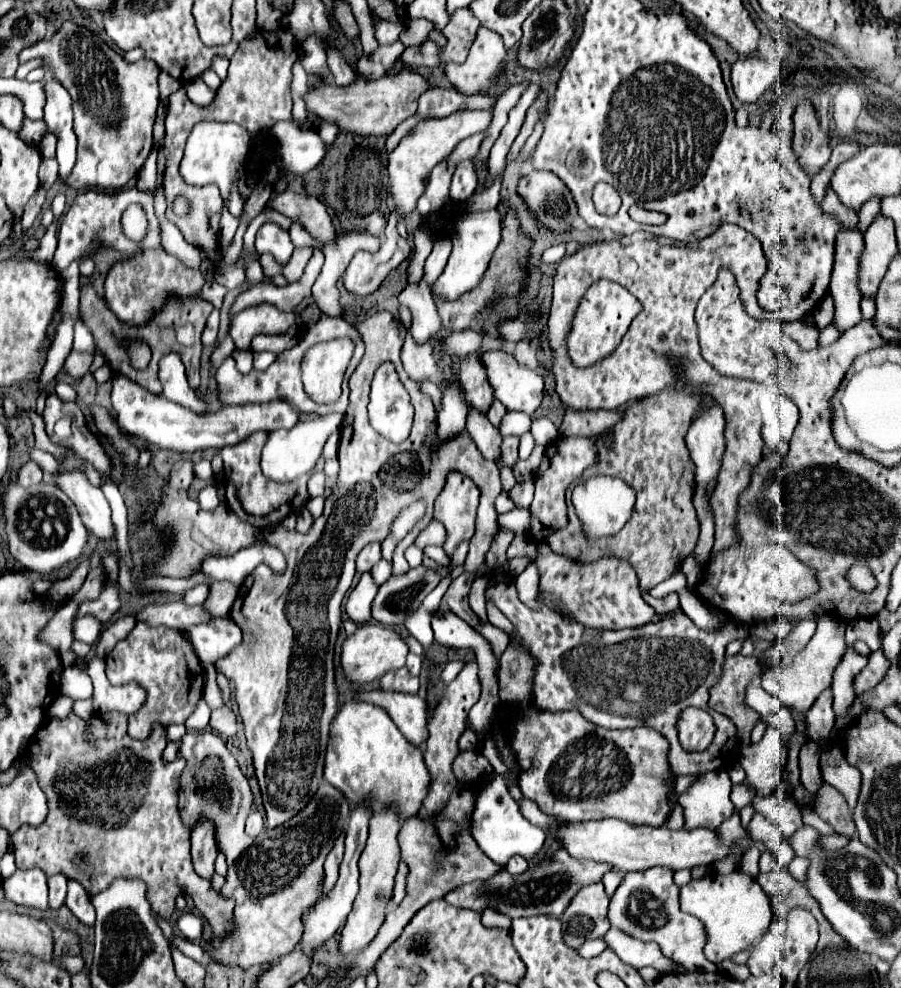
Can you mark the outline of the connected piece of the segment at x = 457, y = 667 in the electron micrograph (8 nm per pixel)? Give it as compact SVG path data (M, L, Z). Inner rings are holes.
M454 659L454 661L448 661L448 665L444 667L444 671L442 671L442 675L440 675L440 679L442 679L442 683L444 685L448 685L460 671L462 671L462 667L464 667L464 661L462 659Z

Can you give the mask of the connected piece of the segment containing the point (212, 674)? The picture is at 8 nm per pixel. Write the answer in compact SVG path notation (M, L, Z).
M204 665L204 673L206 673L206 685L204 685L203 697L211 709L220 709L222 697L220 697L220 689L216 685L216 667Z

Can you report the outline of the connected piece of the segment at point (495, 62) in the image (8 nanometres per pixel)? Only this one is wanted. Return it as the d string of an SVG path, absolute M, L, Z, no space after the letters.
M480 27L478 33L476 33L476 39L470 47L470 53L468 53L468 59L458 65L458 63L440 63L448 83L460 93L460 95L478 95L480 91L486 91L490 89L492 85L498 83L500 75L506 71L506 49L502 45L502 37L498 37L498 33L486 29L486 27Z

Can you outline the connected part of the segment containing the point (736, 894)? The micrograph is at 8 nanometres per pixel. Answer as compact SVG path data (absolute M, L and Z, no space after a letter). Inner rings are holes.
M740 869L728 875L710 873L702 879L692 879L690 883L680 887L680 901L684 913L696 915L706 925L708 931L706 957L712 963L720 963L752 947L768 933L768 927L772 923L772 909L768 895L762 891L762 887L754 877L746 875Z

